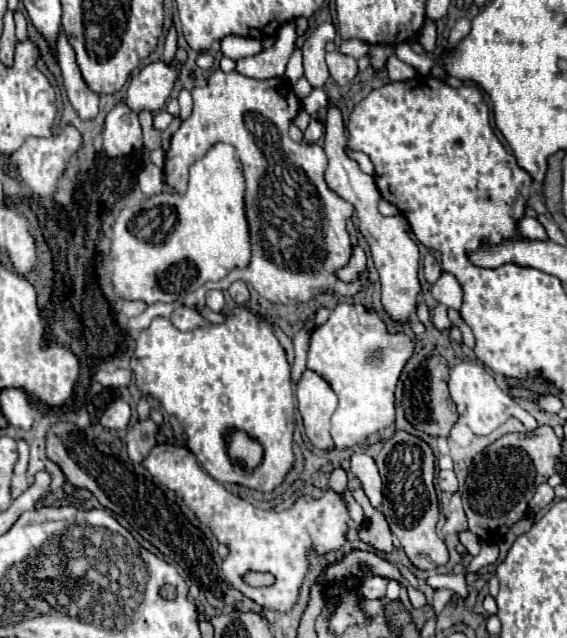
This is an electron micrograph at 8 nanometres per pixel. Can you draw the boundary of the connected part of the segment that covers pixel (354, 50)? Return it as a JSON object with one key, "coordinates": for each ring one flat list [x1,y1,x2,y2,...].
{"coordinates":[[344,40,342,44,340,44,340,52,342,54,346,54,346,56,352,56,352,58,362,58,362,56,366,56,368,54,368,44,366,42,362,42,362,40]]}

